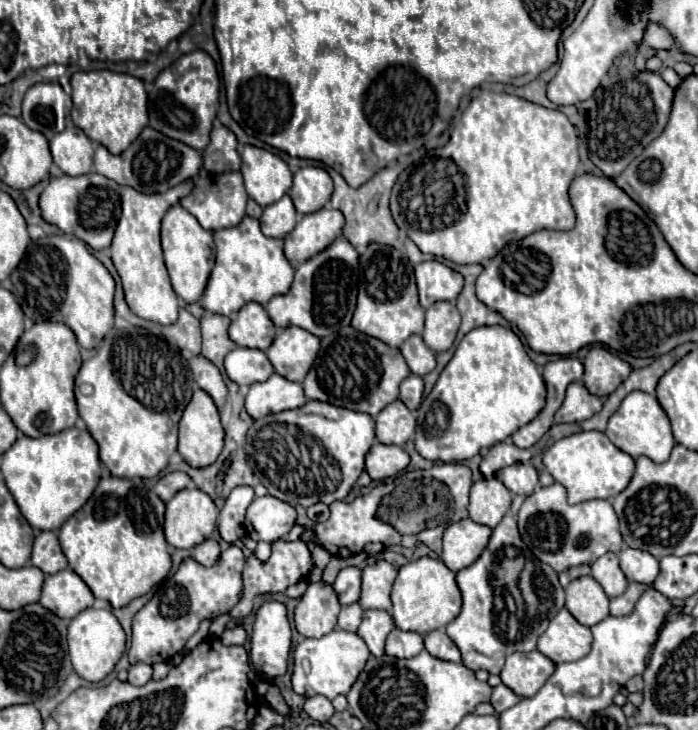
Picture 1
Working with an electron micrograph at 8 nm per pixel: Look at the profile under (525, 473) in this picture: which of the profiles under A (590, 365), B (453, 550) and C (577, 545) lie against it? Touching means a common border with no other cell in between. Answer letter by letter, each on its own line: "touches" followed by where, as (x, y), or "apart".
A: apart
B: apart
C: touches (532, 492)

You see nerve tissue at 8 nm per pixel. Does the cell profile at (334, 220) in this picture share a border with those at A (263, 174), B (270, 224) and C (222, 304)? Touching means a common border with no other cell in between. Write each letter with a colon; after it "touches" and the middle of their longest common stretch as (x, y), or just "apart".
A: apart
B: touches (292, 228)
C: touches (285, 255)

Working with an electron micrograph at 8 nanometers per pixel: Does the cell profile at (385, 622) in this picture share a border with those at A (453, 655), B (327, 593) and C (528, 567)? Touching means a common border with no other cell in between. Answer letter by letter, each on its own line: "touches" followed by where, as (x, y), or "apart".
A: apart
B: apart
C: apart

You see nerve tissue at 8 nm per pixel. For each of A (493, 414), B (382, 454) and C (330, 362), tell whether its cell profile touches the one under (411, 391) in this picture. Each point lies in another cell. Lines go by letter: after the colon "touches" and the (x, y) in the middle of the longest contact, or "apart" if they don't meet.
A: touches (421, 402)
B: apart
C: touches (400, 384)

